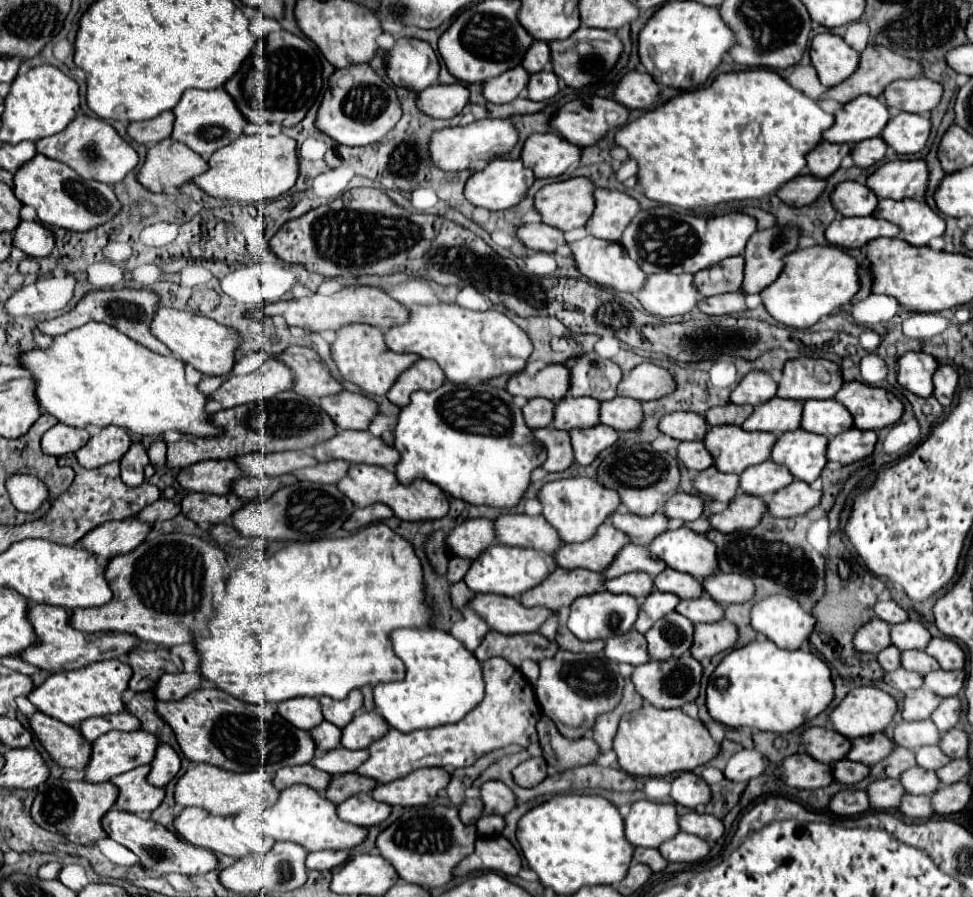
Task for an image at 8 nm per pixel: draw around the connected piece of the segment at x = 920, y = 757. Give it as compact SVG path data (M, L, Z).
M925 745L925 747L919 747L915 751L915 761L919 767L935 771L935 769L939 769L939 765L945 765L945 761L949 761L949 759L945 757L945 753L941 753L939 747Z

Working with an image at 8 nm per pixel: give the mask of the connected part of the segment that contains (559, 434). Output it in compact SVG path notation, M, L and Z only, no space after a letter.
M553 427L533 429L535 439L545 447L547 461L541 465L545 471L565 471L573 463L573 449L567 431L557 431Z

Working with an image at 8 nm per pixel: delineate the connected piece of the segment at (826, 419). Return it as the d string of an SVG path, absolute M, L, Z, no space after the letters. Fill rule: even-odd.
M809 399L803 403L801 429L825 437L835 437L837 433L851 429L851 413L839 405L835 399Z

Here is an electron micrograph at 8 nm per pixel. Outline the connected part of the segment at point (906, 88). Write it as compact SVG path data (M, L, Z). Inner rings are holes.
M927 77L901 79L901 81L893 81L893 85L885 89L883 97L889 109L893 109L895 113L907 111L907 113L927 115L939 105L943 97L943 85Z

